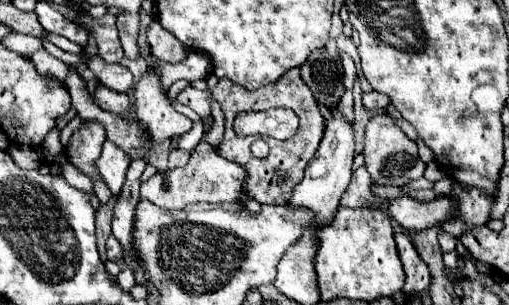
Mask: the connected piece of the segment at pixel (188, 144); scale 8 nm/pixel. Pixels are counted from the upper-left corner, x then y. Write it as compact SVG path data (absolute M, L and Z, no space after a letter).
M176 106L176 110L180 110L182 114L186 114L186 116L194 122L192 128L190 128L184 136L180 136L180 140L178 140L178 144L176 144L178 150L184 150L184 152L190 154L190 152L200 144L202 134L204 134L204 126L202 126L202 120L198 120L198 116L194 116L194 112L190 112L186 106Z

